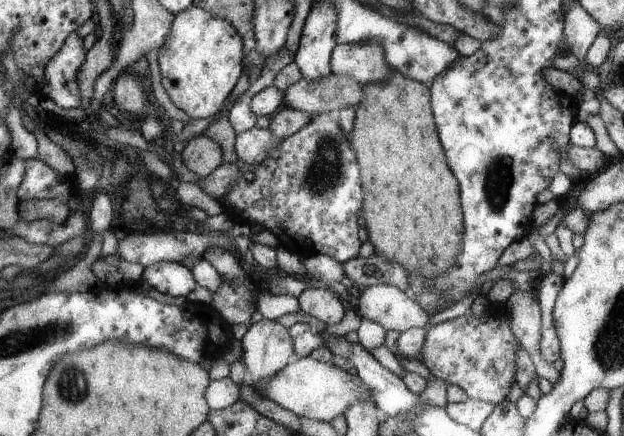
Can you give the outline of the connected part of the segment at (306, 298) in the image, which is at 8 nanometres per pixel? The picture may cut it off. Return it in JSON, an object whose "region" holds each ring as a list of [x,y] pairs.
{"region":[[[307,288],[300,296],[297,296],[297,299],[302,312],[321,320],[327,326],[340,323],[347,307],[347,304],[330,288]]]}

